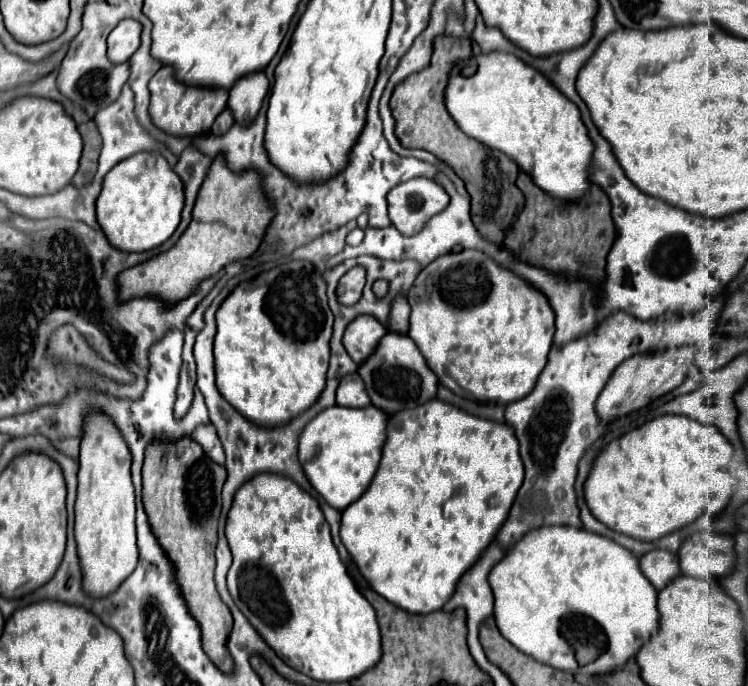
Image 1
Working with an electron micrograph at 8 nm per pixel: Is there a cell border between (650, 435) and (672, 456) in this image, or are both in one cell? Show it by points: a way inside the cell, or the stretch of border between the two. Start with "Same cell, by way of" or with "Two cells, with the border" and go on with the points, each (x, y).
Same cell, by way of (661, 448)

